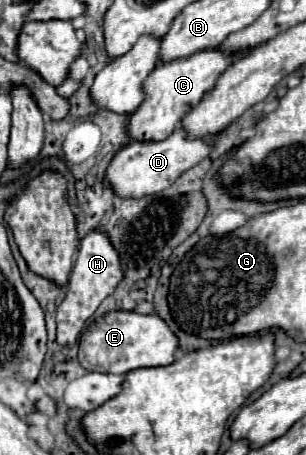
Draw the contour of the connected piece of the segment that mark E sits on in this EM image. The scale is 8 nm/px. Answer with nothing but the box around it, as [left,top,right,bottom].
[79,311,179,373]

